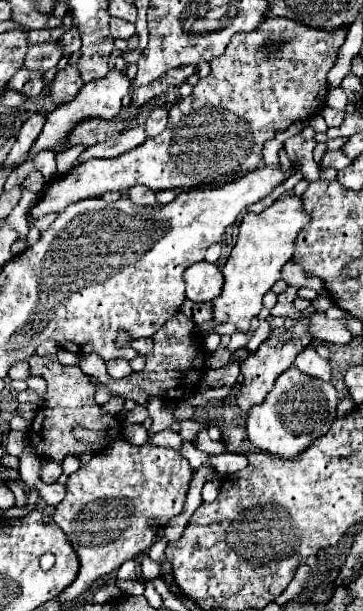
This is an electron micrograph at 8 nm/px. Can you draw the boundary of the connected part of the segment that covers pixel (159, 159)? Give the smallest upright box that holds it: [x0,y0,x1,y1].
[31,19,345,219]

